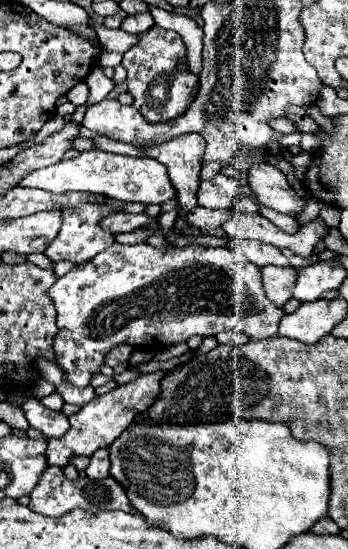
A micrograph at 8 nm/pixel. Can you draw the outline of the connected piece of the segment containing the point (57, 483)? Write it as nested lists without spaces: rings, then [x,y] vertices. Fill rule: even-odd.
[[[58,466],[46,468],[46,472],[42,474],[42,480],[34,488],[34,492],[30,494],[30,508],[40,512],[40,514],[52,516],[52,518],[60,518],[60,516],[64,516],[66,512],[70,512],[74,508],[82,508],[86,512],[124,510],[124,512],[134,514],[134,506],[130,504],[130,500],[126,496],[126,490],[112,476],[106,476],[104,480],[90,480],[88,476],[82,476],[78,480],[68,480],[62,474],[62,468],[58,468]]]

